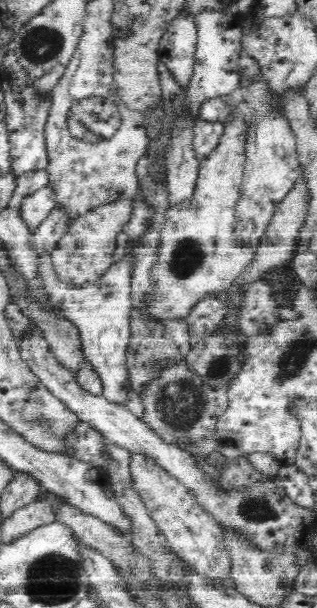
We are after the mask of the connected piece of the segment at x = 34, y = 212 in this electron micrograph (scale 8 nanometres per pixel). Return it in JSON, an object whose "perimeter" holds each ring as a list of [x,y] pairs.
{"perimeter":[[[46,187],[26,196],[18,210],[24,225],[32,235],[56,208],[53,191]]]}

